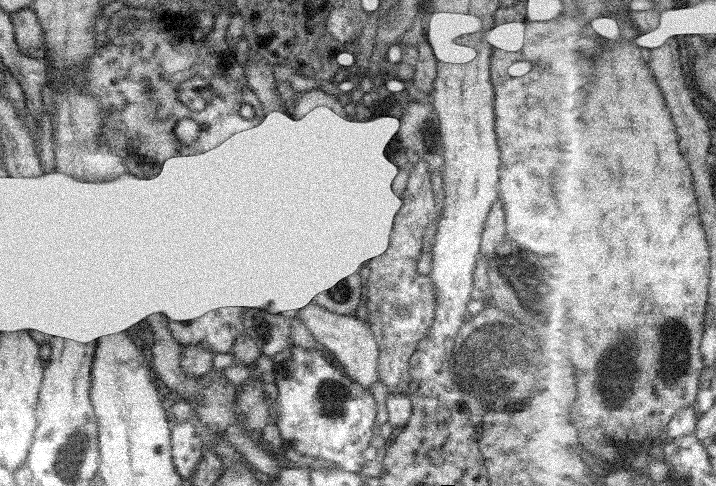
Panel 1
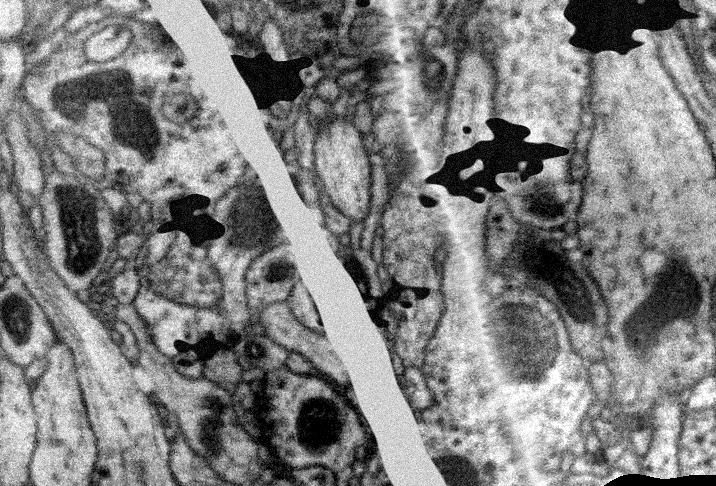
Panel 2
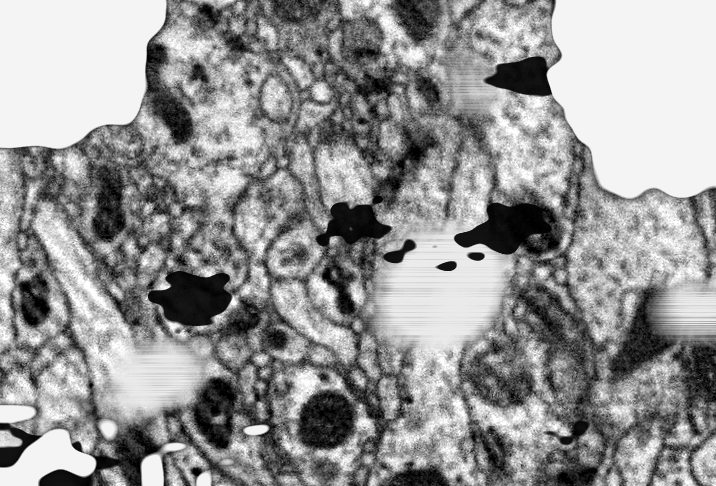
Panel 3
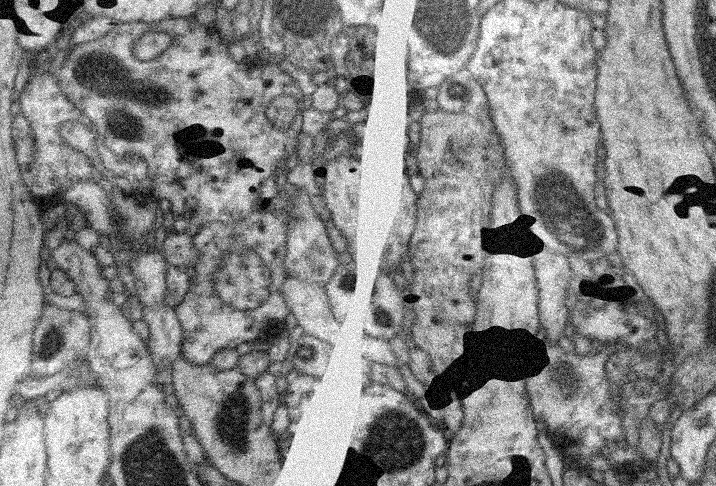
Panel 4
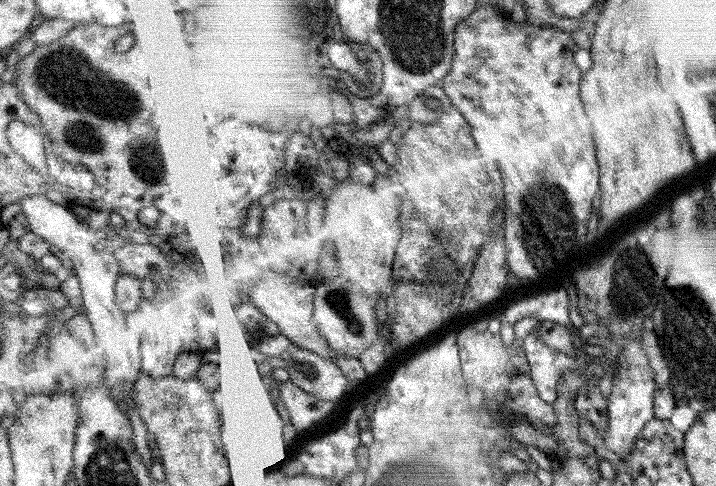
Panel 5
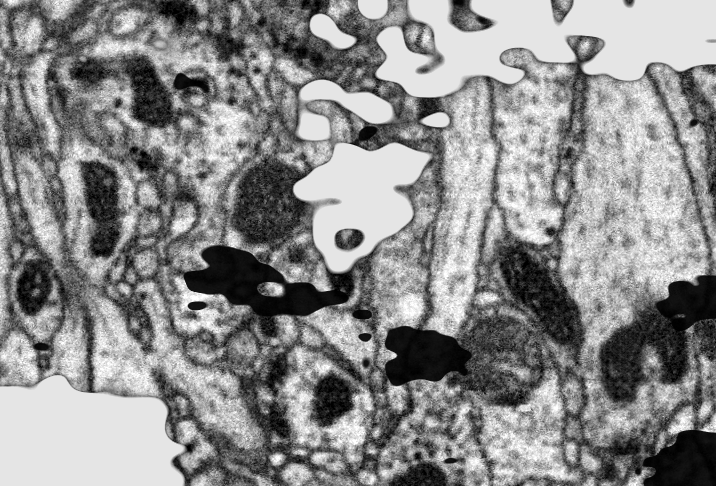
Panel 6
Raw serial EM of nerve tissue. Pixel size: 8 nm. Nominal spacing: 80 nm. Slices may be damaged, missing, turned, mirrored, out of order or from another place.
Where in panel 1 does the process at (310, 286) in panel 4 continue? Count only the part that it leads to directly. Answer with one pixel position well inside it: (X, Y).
(355, 344)

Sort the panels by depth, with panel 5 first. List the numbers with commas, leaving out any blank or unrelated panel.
5, 4, 3, 2, 6, 1

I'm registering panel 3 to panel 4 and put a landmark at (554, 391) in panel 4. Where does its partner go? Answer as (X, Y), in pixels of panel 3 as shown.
(490, 388)

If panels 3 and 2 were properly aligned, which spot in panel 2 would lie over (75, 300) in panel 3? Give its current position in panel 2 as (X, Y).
(58, 322)

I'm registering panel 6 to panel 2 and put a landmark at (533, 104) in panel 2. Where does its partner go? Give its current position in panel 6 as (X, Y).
(522, 120)

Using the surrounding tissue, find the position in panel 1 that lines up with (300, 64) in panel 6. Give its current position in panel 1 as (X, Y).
(300, 71)

